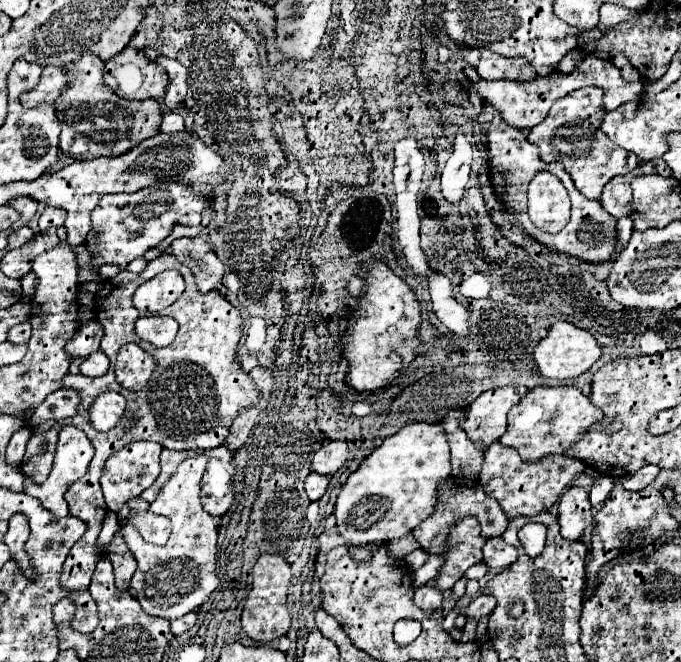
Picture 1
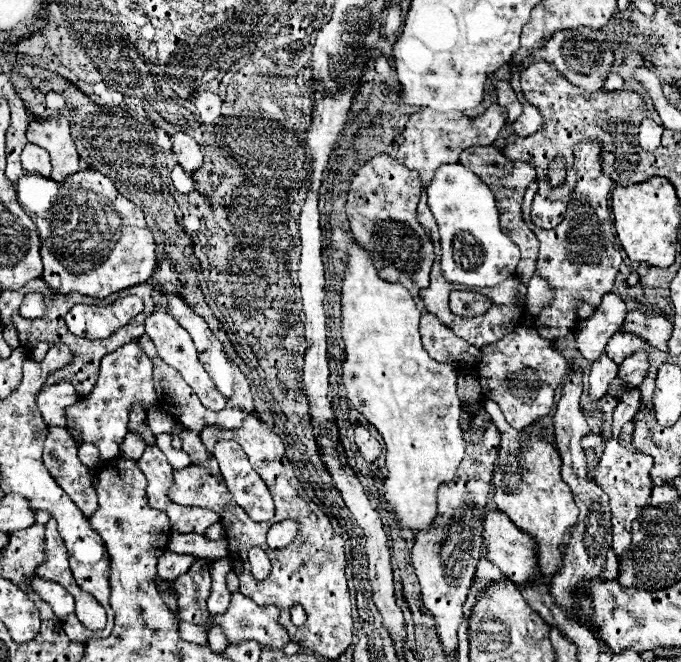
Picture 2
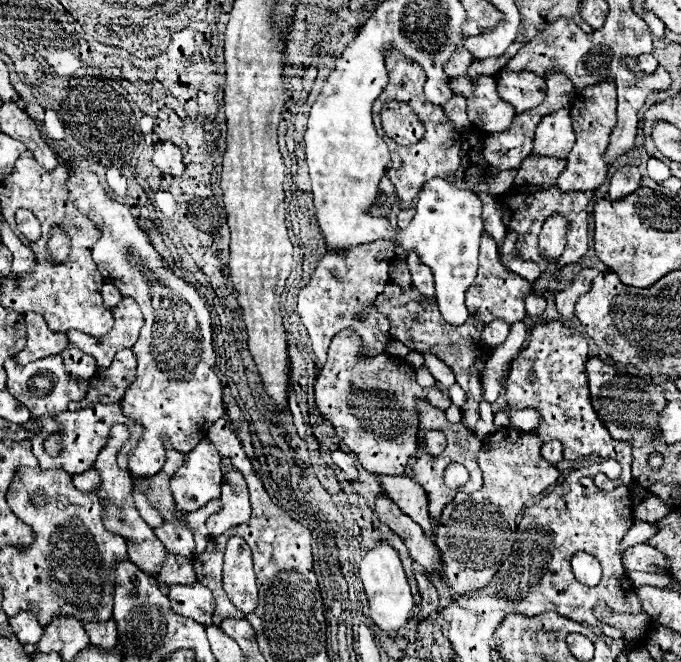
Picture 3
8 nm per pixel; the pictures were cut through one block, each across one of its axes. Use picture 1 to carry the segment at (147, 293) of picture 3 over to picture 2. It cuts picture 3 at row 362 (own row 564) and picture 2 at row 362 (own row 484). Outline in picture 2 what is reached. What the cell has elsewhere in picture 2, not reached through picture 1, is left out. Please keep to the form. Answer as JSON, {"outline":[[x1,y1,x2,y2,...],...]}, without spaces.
{"outline":[[156,286,152,290,152,300,154,300,154,314,150,314,146,318,146,334,150,336,150,340,156,346,158,356,172,368,176,368,180,372,180,376,186,380,186,384,198,394,200,402,208,408,208,410,224,410,226,406,226,398,216,390,214,382,210,380,210,376,206,374,206,370,202,368,200,360,198,360,198,352,194,348,194,342,190,338,190,334,176,322,176,318,172,318,172,314,168,314,168,302,160,290,160,286]]}

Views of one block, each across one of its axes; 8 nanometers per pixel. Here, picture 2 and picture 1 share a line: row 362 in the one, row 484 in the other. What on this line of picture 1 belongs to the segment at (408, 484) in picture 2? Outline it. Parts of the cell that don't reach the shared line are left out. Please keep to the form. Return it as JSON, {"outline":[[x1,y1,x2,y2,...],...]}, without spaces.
{"outline":[[408,424,386,438,354,470,336,498,336,530,352,544,388,542,412,532,436,506,436,490,450,478,450,450,440,424]]}

